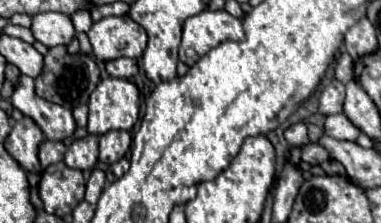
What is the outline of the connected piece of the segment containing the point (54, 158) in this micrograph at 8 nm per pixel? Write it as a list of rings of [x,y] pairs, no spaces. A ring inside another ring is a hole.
[[[51,140],[41,142],[41,146],[39,146],[39,162],[41,162],[41,166],[47,168],[49,164],[61,162],[65,150],[67,148],[65,148],[63,142],[51,142]]]

